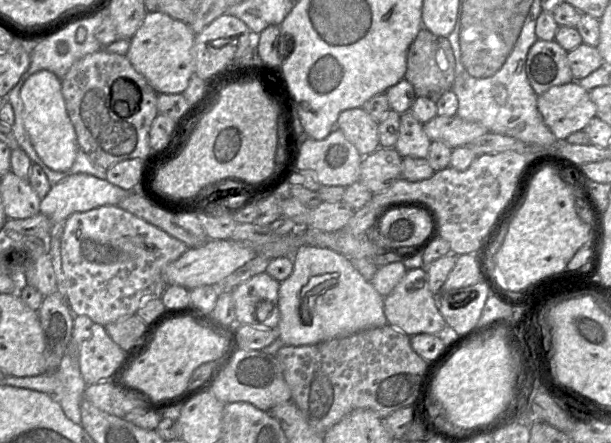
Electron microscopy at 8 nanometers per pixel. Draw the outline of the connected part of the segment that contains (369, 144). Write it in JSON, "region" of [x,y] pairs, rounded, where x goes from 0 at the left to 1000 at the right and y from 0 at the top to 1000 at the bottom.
{"region":[[[594,244],[560,251],[550,278],[591,350],[604,350],[622,332],[619,284],[620,275]]]}

